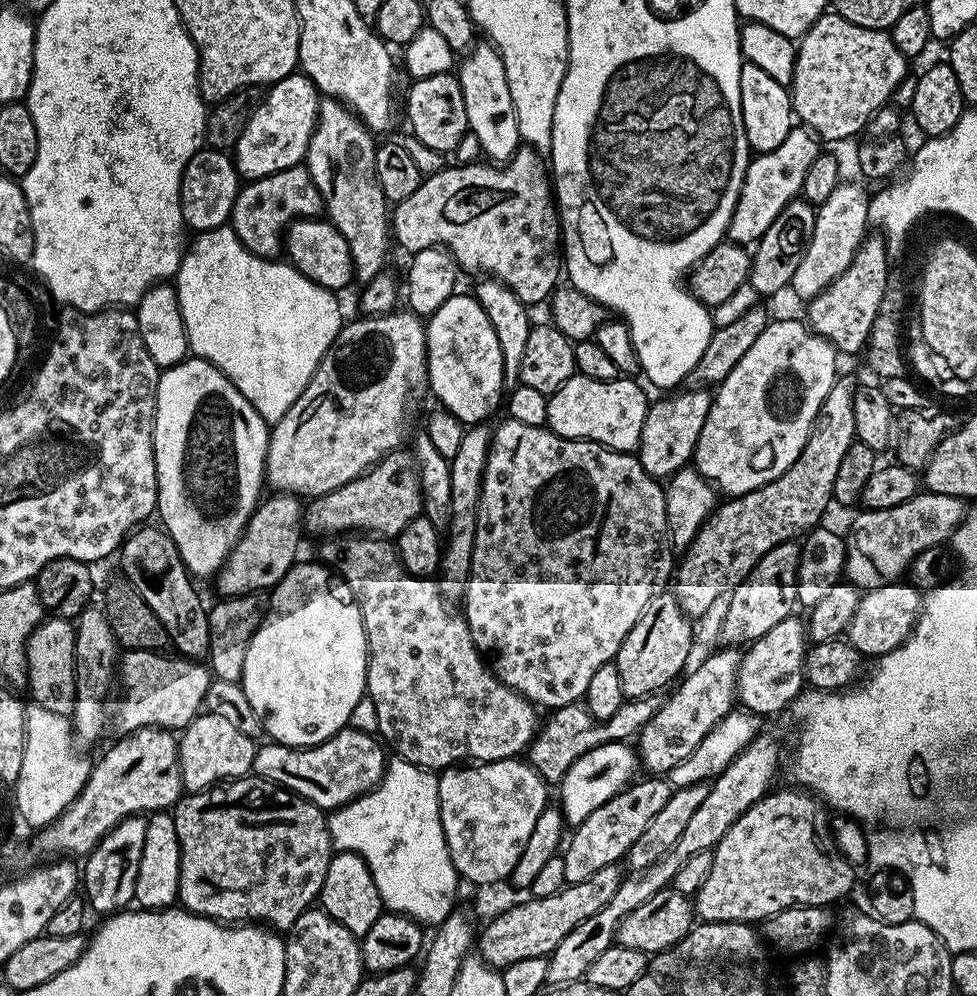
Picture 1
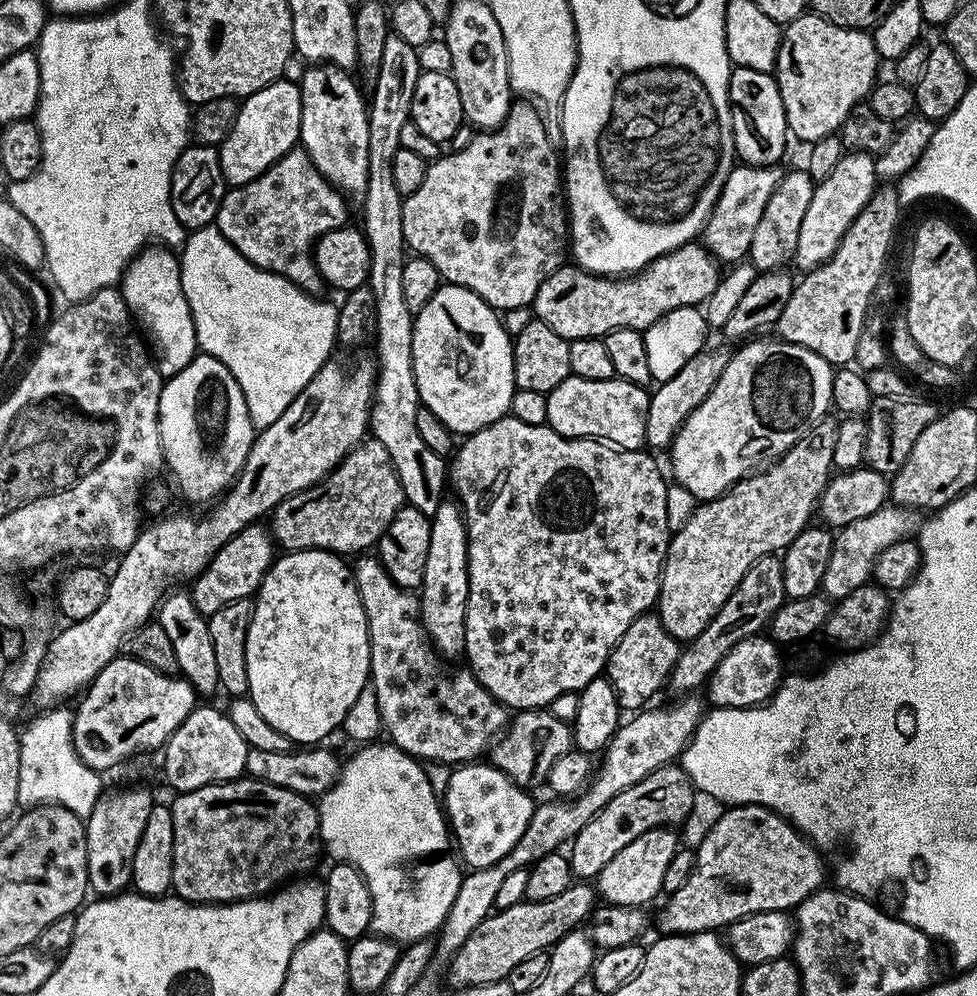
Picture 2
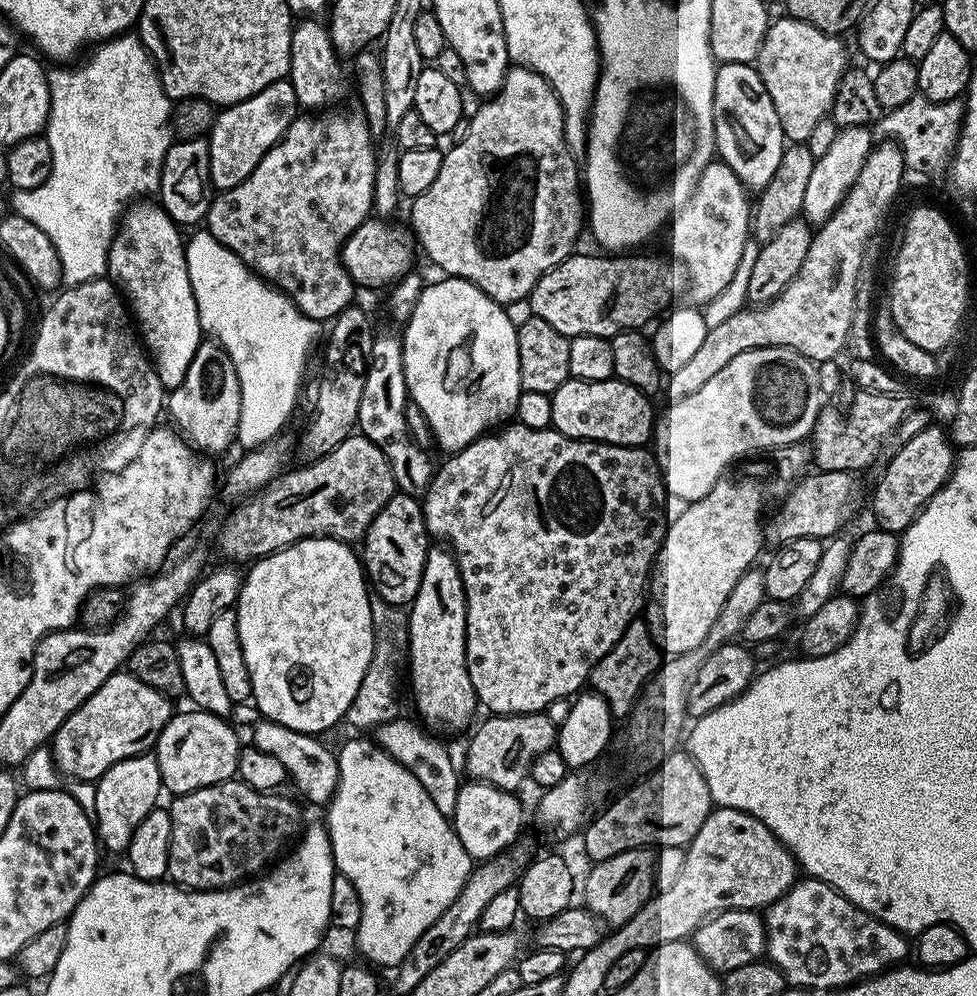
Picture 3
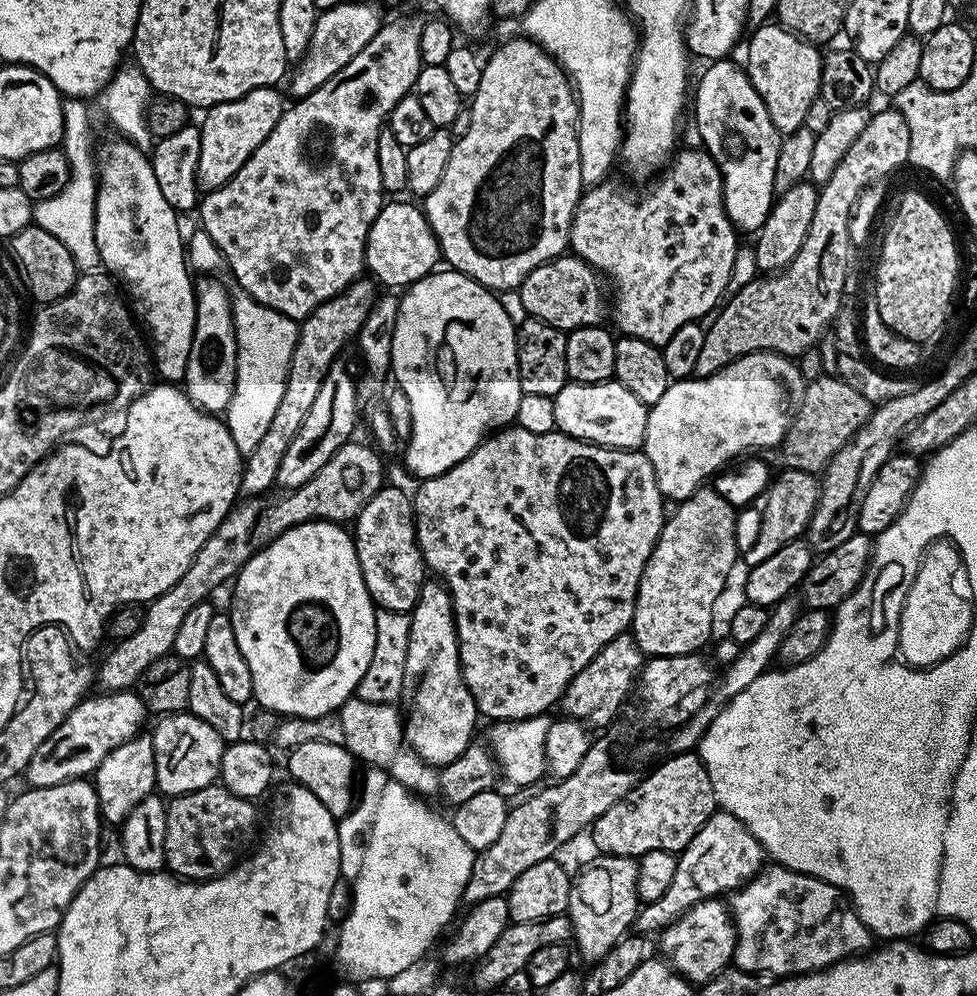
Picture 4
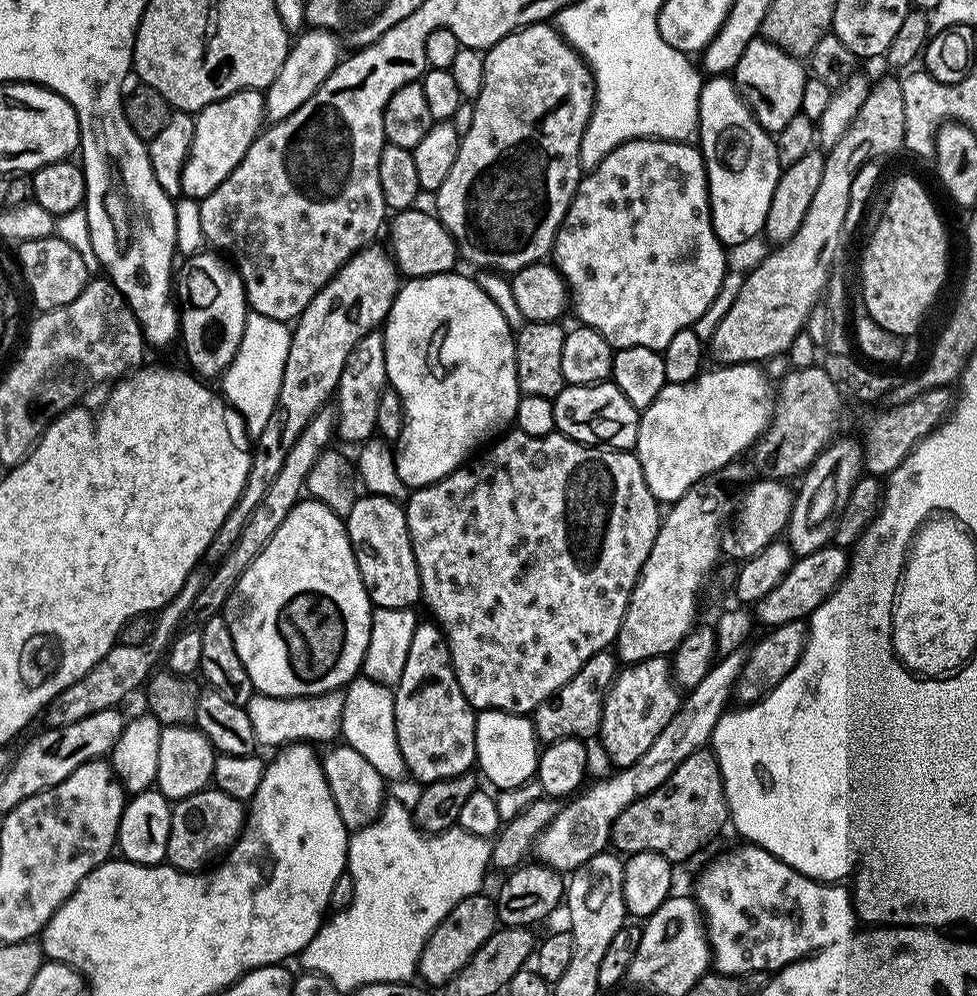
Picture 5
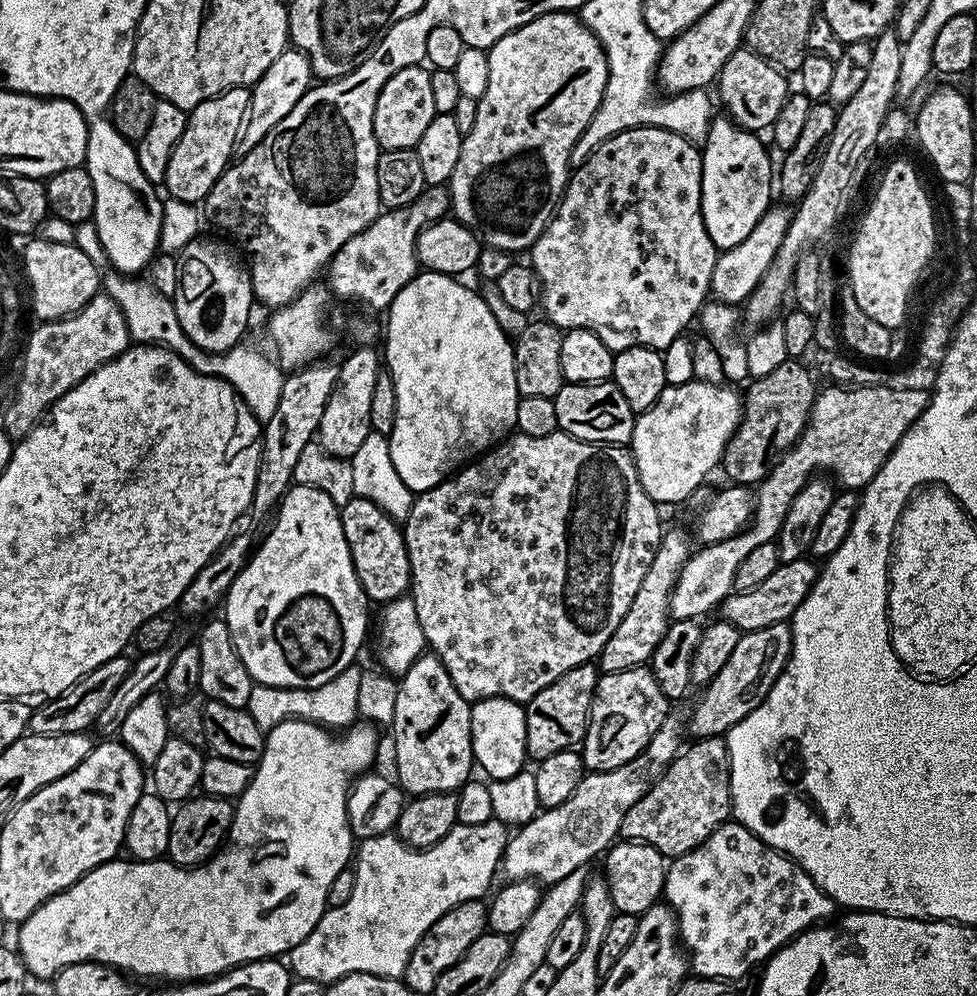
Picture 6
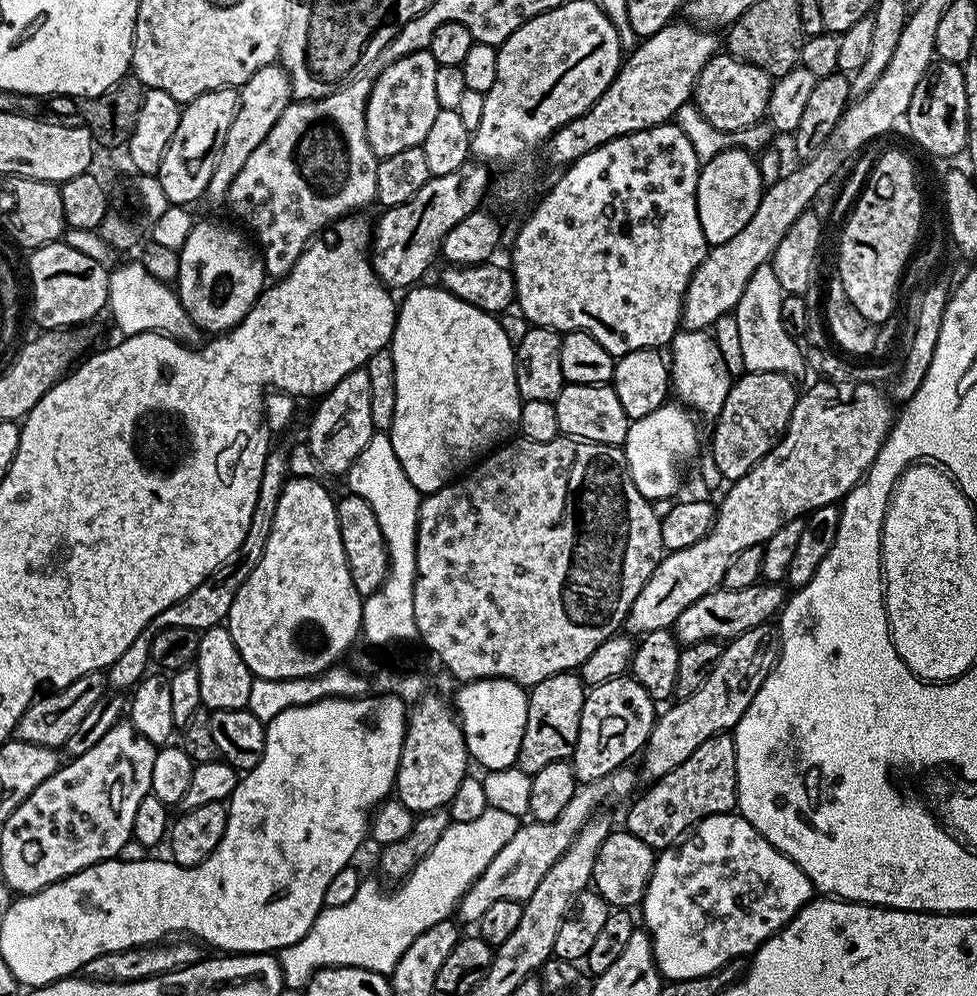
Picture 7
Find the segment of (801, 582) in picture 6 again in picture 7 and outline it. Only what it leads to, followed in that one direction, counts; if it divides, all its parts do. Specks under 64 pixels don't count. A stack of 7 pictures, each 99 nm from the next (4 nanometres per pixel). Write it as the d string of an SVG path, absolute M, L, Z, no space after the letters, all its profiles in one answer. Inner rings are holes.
M761 582L746 590L730 590L721 586L716 591L698 598L694 606L686 606L686 610L678 614L674 625L676 639L681 645L703 640L727 642L736 639L746 630L758 627L759 624L767 624L786 603L786 591L784 592L783 587L785 588L785 585L780 582Z

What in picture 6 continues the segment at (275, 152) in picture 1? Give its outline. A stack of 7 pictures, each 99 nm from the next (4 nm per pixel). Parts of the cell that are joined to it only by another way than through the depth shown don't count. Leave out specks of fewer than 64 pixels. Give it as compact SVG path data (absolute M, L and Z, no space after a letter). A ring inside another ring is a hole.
M227 88L190 109L186 130L182 130L182 138L178 138L174 154L170 154L170 166L166 166L163 187L168 188L171 199L199 205L208 197L214 182L233 159L240 129L248 114L249 95L248 88Z

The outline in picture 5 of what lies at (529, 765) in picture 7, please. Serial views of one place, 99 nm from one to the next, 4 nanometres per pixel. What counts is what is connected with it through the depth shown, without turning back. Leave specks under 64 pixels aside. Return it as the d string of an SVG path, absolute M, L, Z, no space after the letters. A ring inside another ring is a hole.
M605 650L591 656L582 666L582 670L578 670L578 674L570 678L570 682L563 684L549 700L543 700L535 712L531 713L530 719L536 731L537 741L541 745L546 745L571 736L595 737L602 722L604 700L616 680L617 671L618 657L615 651Z

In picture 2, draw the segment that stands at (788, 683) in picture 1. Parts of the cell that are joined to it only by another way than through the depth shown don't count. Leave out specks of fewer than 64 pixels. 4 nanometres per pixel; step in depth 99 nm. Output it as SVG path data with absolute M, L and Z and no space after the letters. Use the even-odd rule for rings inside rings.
M761 634L742 638L742 642L738 642L738 646L734 646L709 674L706 681L707 703L712 708L759 708L774 695L785 672L786 660L781 645L771 636Z

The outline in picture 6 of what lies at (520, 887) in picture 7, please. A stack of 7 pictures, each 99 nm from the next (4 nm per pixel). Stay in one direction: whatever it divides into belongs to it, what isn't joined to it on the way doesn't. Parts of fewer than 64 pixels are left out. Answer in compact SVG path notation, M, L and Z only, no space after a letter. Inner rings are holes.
M669 711L660 729L634 759L614 770L588 772L566 802L545 808L529 824L519 825L511 833L504 851L503 875L505 872L508 880L534 880L544 886L557 884L566 874L574 874L574 870L588 866L596 855L607 853L620 836L626 810L660 781L662 773L681 751L683 736L686 736L685 713Z

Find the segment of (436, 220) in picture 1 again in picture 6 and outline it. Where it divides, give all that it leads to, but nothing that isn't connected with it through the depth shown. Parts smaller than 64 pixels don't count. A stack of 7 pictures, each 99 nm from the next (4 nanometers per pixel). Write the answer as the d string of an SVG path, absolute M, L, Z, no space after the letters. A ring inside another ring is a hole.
M572 10L547 12L526 22L526 26L518 26L510 34L498 38L498 42L494 42L494 46L487 49L487 53L490 58L490 78L486 85L486 94L482 94L482 98L476 102L474 126L470 126L470 130L464 133L462 154L458 154L458 166L454 166L454 174L446 185L450 197L450 212L455 219L461 220L467 228L472 229L487 247L489 244L500 252L527 253L532 244L538 242L542 230L546 230L546 226L556 215L556 208L560 205L560 199L564 197L564 188L570 175L570 154L574 150L574 142L578 142L590 118L594 118L602 102L602 94L606 90L608 59L596 33L587 28L579 15Z

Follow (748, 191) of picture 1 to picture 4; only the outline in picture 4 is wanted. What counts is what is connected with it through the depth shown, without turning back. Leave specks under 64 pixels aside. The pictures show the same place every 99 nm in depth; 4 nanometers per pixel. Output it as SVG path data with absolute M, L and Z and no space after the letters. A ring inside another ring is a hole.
M685 147L683 150L677 151L667 167L647 185L648 192L635 192L632 188L623 188L620 184L612 183L595 184L593 188L587 189L581 195L568 235L570 252L578 259L586 261L591 268L595 268L601 277L608 279L609 276L612 279L612 288L616 291L616 305L613 308L611 305L610 320L620 327L619 335L642 338L646 342L662 346L666 342L670 342L670 338L674 338L674 334L678 334L678 330L682 330L682 326L703 321L703 316L707 317L725 299L728 292L730 270L734 270L734 258L738 247L738 241L736 241L738 229L732 225L724 209L724 178L720 174L720 167L714 162L710 153L700 148Z

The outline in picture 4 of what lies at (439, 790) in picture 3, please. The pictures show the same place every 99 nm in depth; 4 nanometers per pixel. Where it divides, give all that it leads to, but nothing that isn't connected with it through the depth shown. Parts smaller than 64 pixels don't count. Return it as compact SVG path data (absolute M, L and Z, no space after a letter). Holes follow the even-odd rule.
M353 696L338 710L340 728L345 736L345 748L361 763L381 768L390 774L392 780L415 792L422 798L436 796L440 790L439 769L428 764L404 739L403 717L395 705L372 703Z

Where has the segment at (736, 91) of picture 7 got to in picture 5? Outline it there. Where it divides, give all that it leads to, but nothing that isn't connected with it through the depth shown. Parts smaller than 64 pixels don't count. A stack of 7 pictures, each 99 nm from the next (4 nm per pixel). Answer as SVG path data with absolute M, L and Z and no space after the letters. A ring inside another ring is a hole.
M763 38L754 39L750 46L746 46L746 54L738 58L734 73L736 88L747 102L754 118L766 131L773 134L780 132L782 126L788 125L790 118L801 115L802 90L808 78L805 65L797 57Z

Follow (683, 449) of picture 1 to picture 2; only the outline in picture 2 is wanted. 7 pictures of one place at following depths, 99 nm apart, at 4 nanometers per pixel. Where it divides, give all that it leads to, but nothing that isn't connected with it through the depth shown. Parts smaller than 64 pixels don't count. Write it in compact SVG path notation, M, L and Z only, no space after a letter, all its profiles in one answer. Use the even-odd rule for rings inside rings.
M712 348L701 350L674 374L674 378L661 380L655 385L654 391L648 397L648 409L646 410L646 438L645 445L649 449L671 449L672 439L678 434L678 430L686 422L686 418L695 408L702 406L702 402L714 390L718 378L722 378L722 370L728 365L729 349Z

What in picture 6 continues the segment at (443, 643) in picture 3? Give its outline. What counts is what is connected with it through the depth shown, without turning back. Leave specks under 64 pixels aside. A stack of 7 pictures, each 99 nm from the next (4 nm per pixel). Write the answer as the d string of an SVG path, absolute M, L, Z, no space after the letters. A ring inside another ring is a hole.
M434 654L418 657L414 666L399 677L397 701L390 723L392 729L392 748L396 751L395 779L409 797L425 796L435 792L456 792L473 775L474 757L472 755L472 704L458 694L446 666Z

